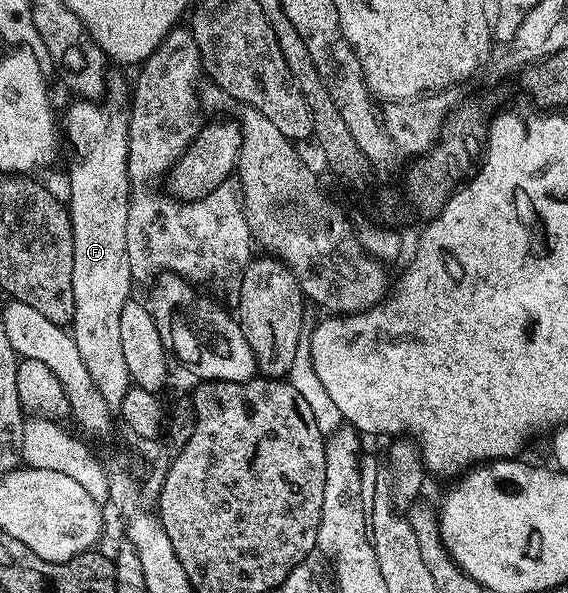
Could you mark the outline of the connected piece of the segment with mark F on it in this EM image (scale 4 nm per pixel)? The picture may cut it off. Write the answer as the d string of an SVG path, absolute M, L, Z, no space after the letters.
M112 74L107 80L107 90L102 99L98 101L75 101L75 104L67 111L67 135L65 137L71 141L71 147L75 150L75 155L79 160L71 167L71 176L67 179L67 187L71 190L71 196L66 196L65 203L71 213L71 228L73 229L73 321L70 326L73 328L73 336L76 341L77 350L81 353L81 358L85 363L85 368L92 377L92 384L97 387L98 393L105 399L109 407L119 409L122 399L128 390L133 386L129 375L129 368L125 365L124 350L121 349L121 309L125 303L132 298L131 287L131 266L129 265L129 253L127 252L127 242L125 241L125 225L129 217L129 205L131 204L131 182L127 172L127 154L129 153L129 121L131 120L131 93L132 88L122 79L121 76Z

